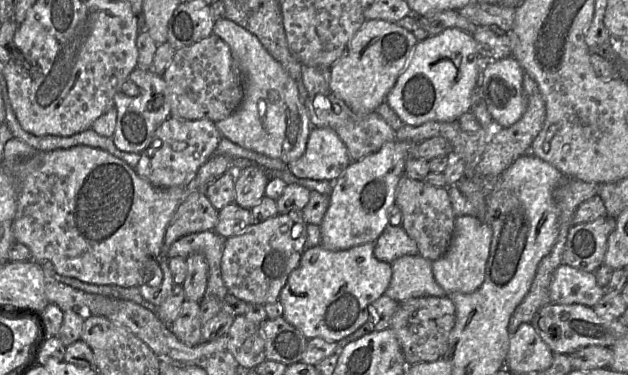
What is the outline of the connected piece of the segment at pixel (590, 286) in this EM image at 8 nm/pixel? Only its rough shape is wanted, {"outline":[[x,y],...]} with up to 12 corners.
{"outline":[[564,263],[550,301],[593,308],[606,293],[595,274]]}

